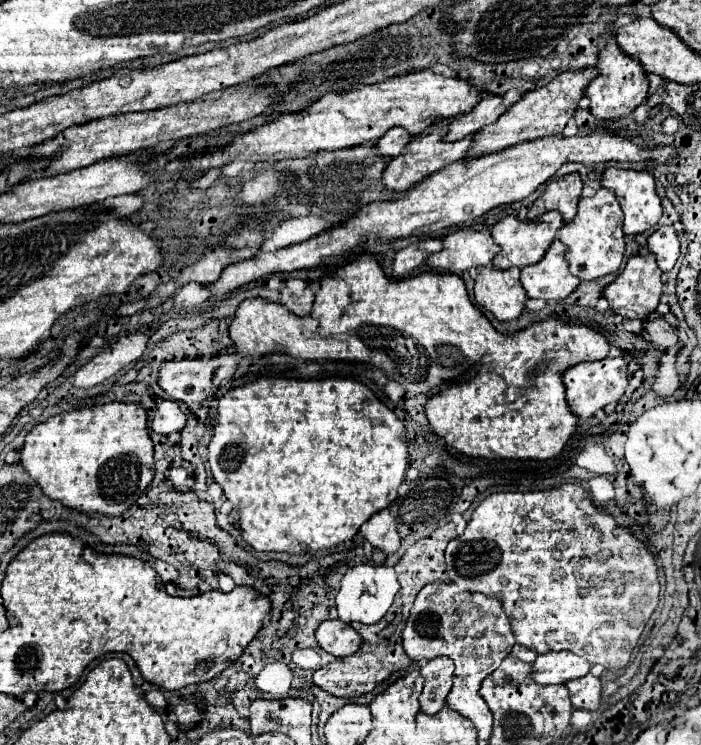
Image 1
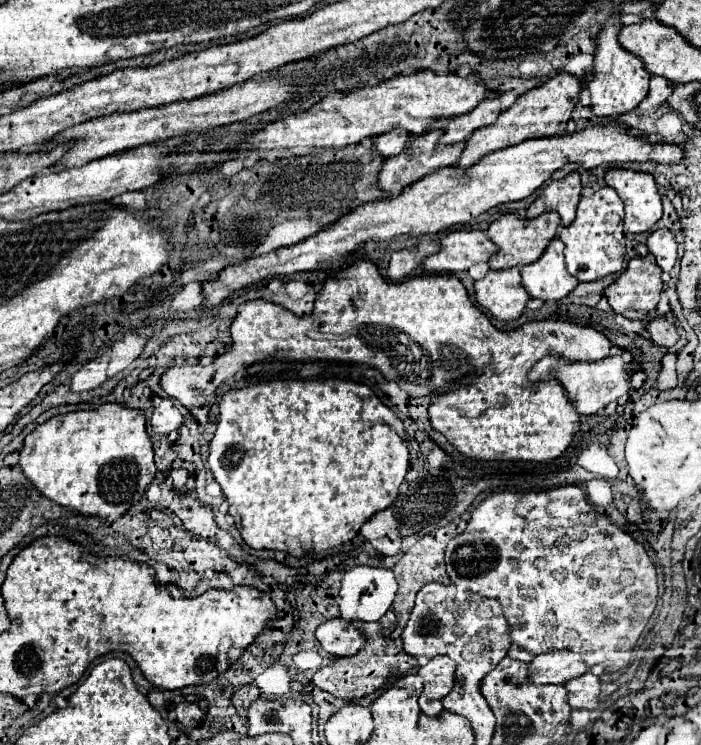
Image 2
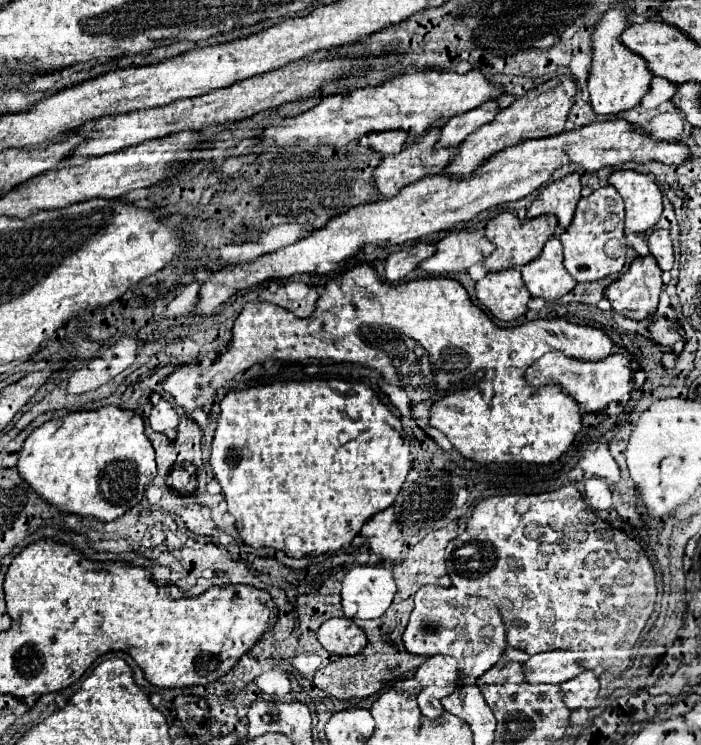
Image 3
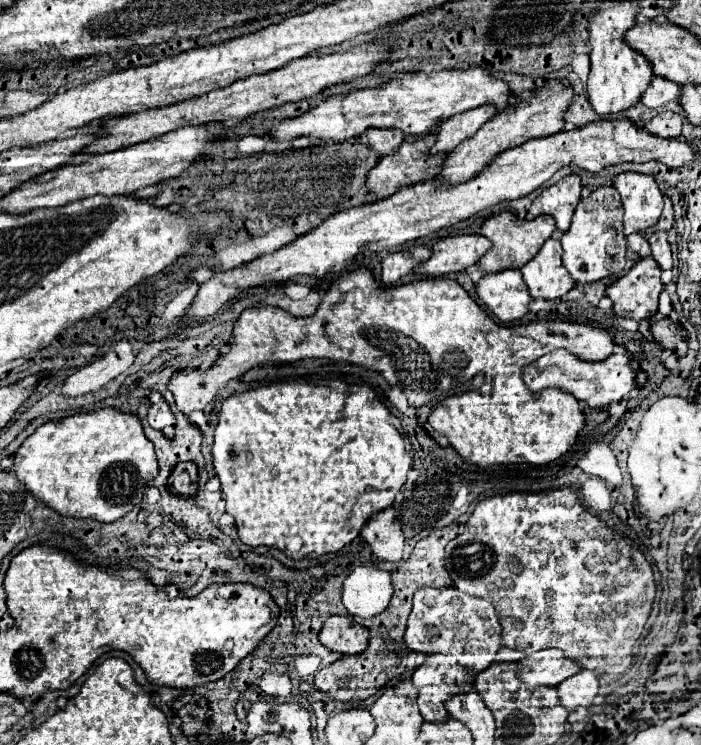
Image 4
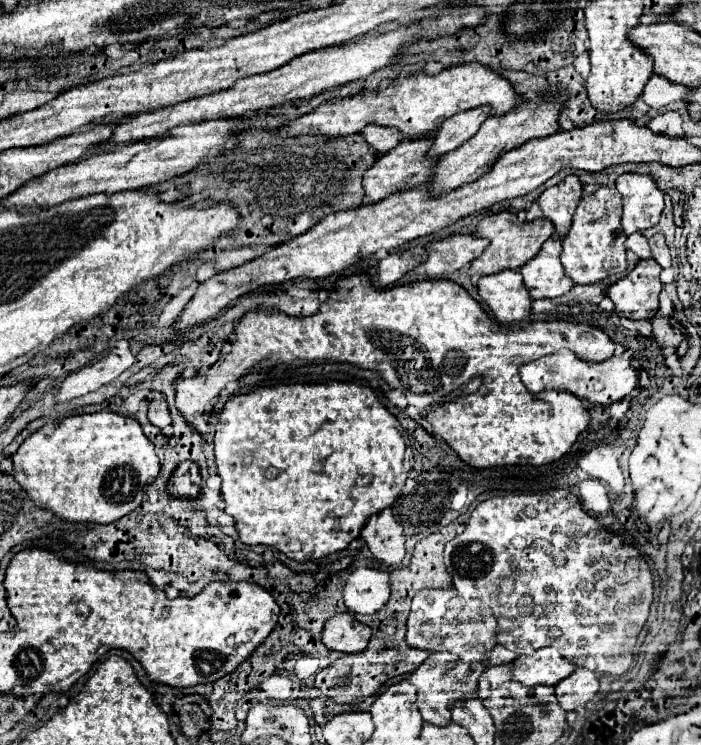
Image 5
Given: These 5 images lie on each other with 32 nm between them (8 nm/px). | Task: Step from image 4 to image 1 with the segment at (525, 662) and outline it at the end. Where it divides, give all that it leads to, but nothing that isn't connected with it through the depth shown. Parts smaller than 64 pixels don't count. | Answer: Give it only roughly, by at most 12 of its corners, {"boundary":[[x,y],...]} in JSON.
{"boundary":[[568,650],[532,662],[536,684],[586,676],[590,664]]}

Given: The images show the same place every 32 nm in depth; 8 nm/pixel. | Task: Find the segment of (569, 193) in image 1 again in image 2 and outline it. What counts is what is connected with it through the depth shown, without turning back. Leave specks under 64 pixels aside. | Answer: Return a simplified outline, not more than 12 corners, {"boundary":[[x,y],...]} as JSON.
{"boundary":[[580,174],[552,180],[526,216],[558,212],[562,226],[574,220]]}

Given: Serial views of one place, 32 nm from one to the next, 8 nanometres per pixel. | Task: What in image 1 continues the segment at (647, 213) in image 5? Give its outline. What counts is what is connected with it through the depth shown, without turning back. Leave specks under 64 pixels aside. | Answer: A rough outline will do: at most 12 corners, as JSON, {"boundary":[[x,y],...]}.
{"boundary":[[610,166],[602,186],[622,204],[624,234],[658,224],[652,174]]}

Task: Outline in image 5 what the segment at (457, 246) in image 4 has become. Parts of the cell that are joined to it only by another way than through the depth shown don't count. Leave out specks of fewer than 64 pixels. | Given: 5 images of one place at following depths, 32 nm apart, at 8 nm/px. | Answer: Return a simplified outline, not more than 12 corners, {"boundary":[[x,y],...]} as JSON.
{"boundary":[[448,236],[426,246],[414,278],[444,278],[468,266],[488,240]]}

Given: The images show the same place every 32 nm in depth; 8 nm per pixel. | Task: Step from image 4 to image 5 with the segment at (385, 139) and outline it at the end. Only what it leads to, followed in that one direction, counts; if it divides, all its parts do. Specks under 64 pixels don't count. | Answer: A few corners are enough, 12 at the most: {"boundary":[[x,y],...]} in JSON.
{"boundary":[[368,124],[364,140],[380,154],[400,142],[392,126]]}

